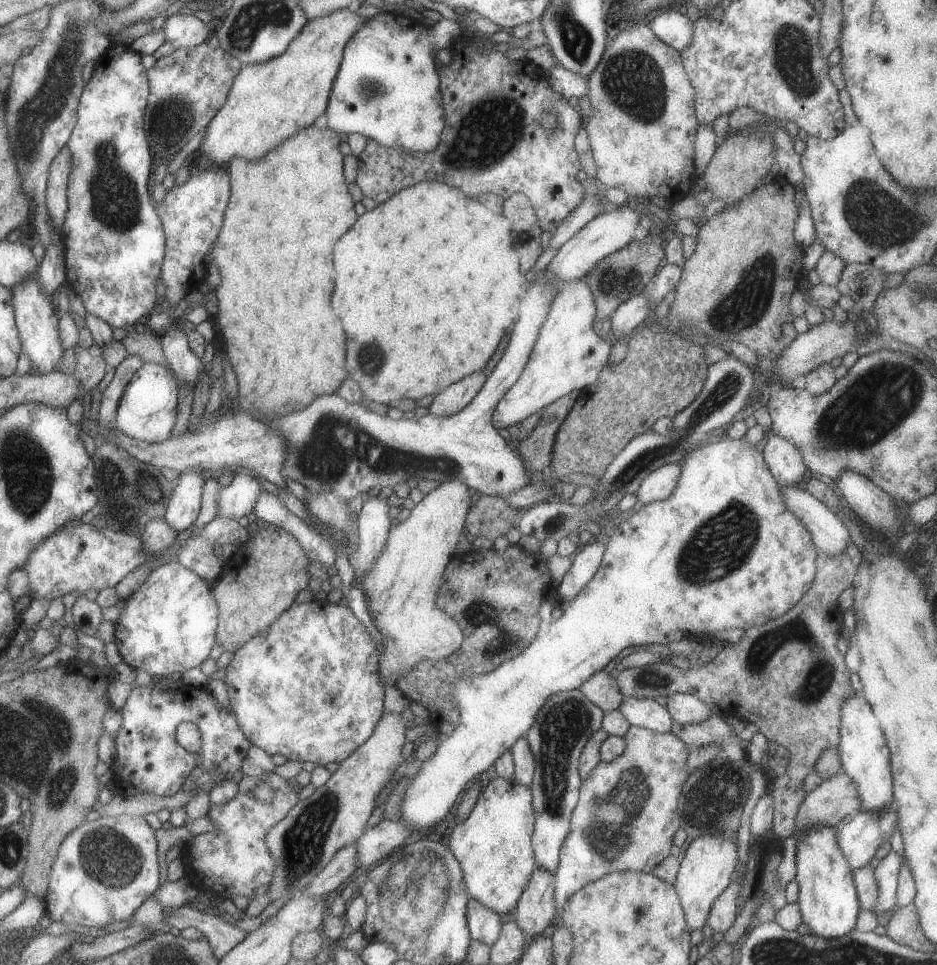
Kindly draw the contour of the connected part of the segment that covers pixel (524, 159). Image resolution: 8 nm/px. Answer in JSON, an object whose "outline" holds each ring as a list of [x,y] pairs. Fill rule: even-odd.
{"outline":[[[460,34],[455,38],[452,44],[452,60],[450,64],[444,65],[439,63],[439,77],[440,77],[440,88],[443,94],[443,107],[445,108],[445,116],[442,120],[444,126],[442,127],[440,142],[438,146],[431,151],[421,152],[408,152],[393,149],[390,147],[382,146],[378,142],[368,139],[365,150],[359,155],[359,165],[357,170],[356,184],[361,188],[363,195],[372,198],[378,203],[383,203],[388,200],[393,194],[396,194],[399,190],[406,187],[414,186],[422,181],[438,181],[449,184],[451,187],[462,190],[464,194],[475,199],[484,193],[492,193],[496,196],[502,197],[504,200],[510,198],[515,192],[521,192],[531,200],[534,210],[537,212],[537,219],[544,232],[546,238],[553,236],[558,230],[558,225],[582,202],[584,194],[583,184],[576,180],[576,175],[580,172],[581,162],[575,149],[575,138],[578,131],[584,126],[585,118],[581,115],[578,107],[572,107],[568,100],[564,98],[560,93],[551,89],[551,82],[549,78],[543,72],[538,70],[538,67],[525,59],[522,61],[510,60],[508,58],[508,52],[514,48],[509,43],[496,43],[491,49],[483,49],[480,43],[477,43],[475,36],[470,34]],[[545,111],[554,111],[559,113],[560,127],[552,130],[552,132],[546,132],[543,126],[539,123],[541,117],[545,114]]]}

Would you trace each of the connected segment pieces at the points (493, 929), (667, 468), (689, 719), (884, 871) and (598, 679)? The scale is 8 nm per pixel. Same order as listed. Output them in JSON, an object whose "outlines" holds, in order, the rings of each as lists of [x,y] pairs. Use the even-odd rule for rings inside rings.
{"outlines":[[[[472,897],[467,902],[466,916],[471,938],[492,946],[503,925],[501,916]]],[[[668,463],[653,470],[641,482],[636,494],[637,500],[642,502],[643,506],[654,501],[663,501],[678,486],[680,475],[680,463]]],[[[671,694],[668,697],[667,709],[674,722],[681,725],[699,723],[711,715],[708,705],[693,694]]],[[[892,849],[875,868],[875,877],[879,886],[875,912],[896,908],[899,874],[904,865],[907,865],[905,858]]],[[[606,670],[598,671],[590,677],[580,690],[604,713],[620,708],[625,696],[621,693],[617,680]]]]}

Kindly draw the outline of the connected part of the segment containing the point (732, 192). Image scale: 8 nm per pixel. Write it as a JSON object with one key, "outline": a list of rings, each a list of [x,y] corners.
{"outline":[[[767,133],[755,135],[732,135],[721,145],[717,146],[716,152],[706,167],[703,179],[714,198],[720,198],[726,204],[738,203],[746,198],[760,181],[770,172],[770,167],[775,160],[775,146]]]}

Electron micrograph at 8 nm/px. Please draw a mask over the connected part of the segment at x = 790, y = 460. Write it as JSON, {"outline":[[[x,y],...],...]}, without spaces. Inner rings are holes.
{"outline":[[[770,433],[761,444],[761,453],[780,485],[802,484],[808,476],[804,455],[792,441]]]}

